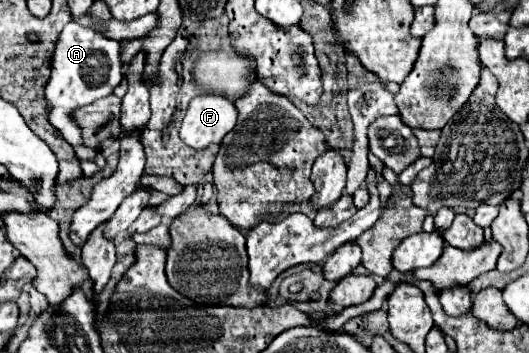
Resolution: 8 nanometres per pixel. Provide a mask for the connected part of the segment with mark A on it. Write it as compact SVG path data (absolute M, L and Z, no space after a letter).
M69 22L55 42L55 50L51 54L51 74L45 86L45 98L47 104L51 106L49 110L51 126L57 128L71 146L83 144L81 130L75 126L71 112L75 108L87 106L99 98L113 94L113 90L123 80L123 64L119 60L119 48L121 42L109 40L101 36L97 30L85 28L77 22Z

